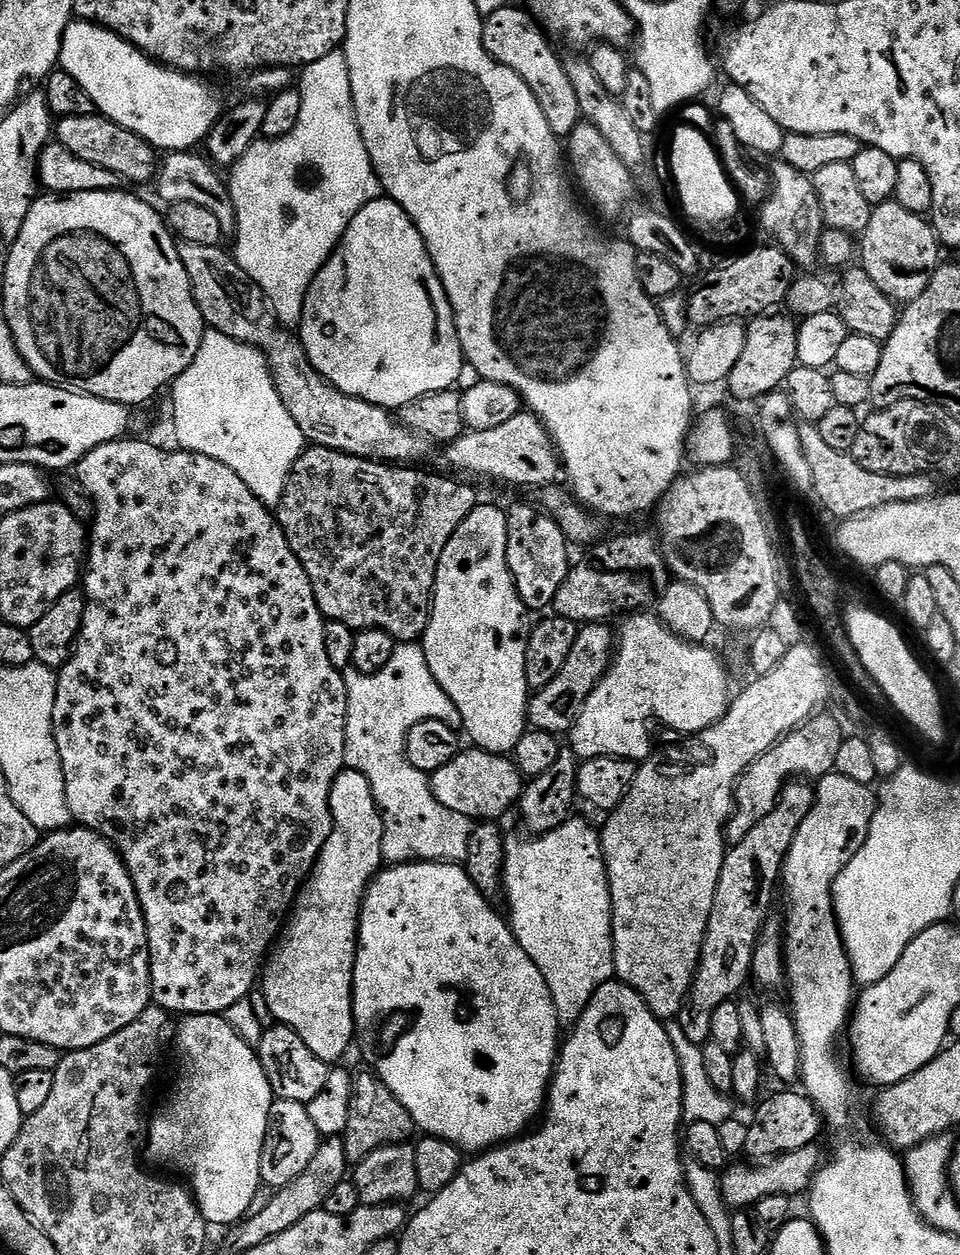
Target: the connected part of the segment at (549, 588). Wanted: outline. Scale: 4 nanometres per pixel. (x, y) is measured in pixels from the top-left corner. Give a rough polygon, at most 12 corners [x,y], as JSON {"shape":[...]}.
{"shape":[[535,503],[507,509],[506,562],[525,609],[552,608],[568,539]]}

